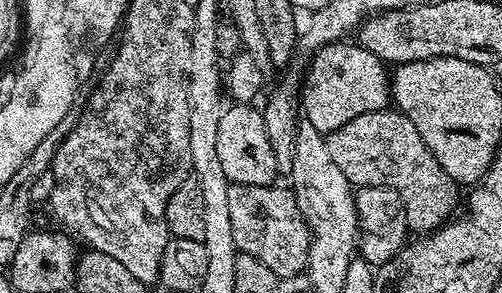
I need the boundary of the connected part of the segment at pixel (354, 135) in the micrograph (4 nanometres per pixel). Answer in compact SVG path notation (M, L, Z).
M390 107L366 112L361 118L353 118L353 122L345 122L341 130L326 133L326 137L329 155L352 186L368 188L376 184L397 190L412 233L433 232L456 215L455 207L461 204L460 185L441 170L441 162L437 162L429 146L421 142L417 126L409 122L404 112Z

